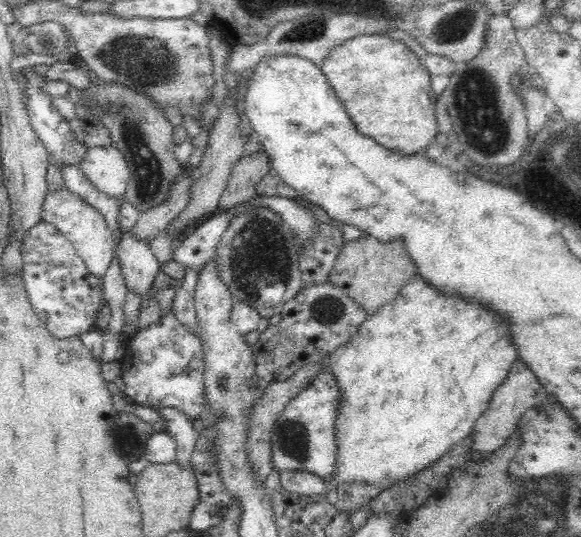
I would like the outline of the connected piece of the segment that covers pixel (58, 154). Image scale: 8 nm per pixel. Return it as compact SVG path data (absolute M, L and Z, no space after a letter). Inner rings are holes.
M28 66L22 70L22 75L25 79L23 89L26 90L27 96L27 113L29 114L29 121L31 122L32 128L53 160L57 160L59 164L79 167L82 164L82 160L84 160L86 152L88 152L88 147L84 143L78 142L78 139L74 137L74 133L71 133L68 120L64 119L58 113L56 107L52 105L53 98L42 91L46 77L42 76L42 74L36 74L32 67Z

